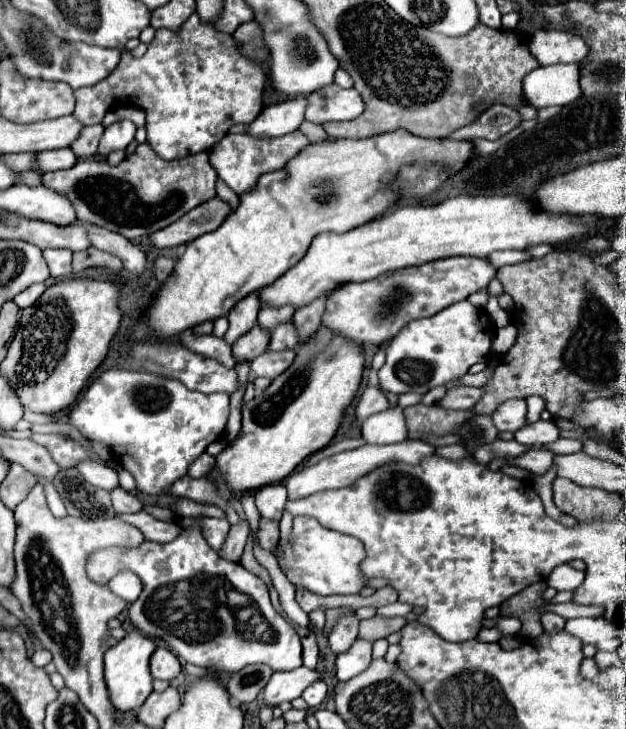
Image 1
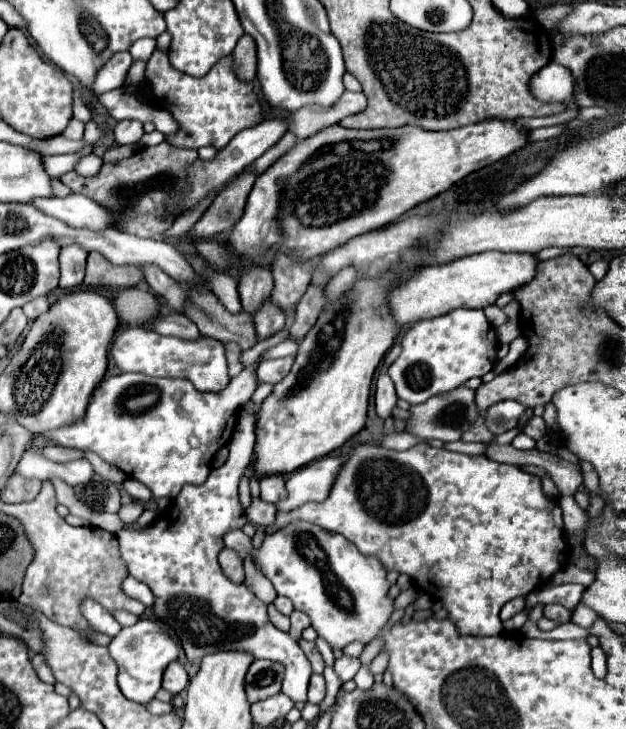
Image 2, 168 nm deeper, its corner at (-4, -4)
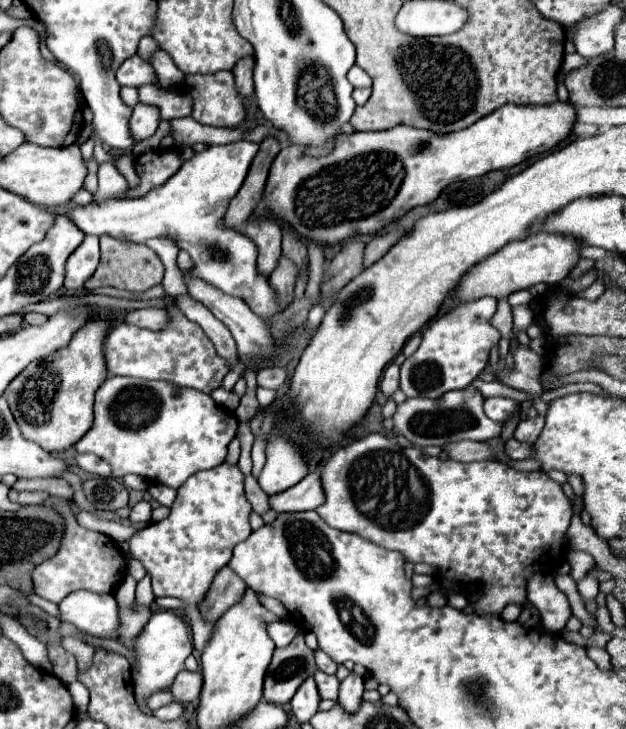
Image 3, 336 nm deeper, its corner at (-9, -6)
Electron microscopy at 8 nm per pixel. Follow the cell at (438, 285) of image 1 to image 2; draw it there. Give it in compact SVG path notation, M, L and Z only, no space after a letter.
M493 250L463 256L447 264L425 266L415 272L411 280L389 292L389 306L399 326L443 316L455 308L485 308L495 304L501 294L513 292L523 286L523 282L529 282L535 276L535 266L539 266L539 260L533 254L503 254Z

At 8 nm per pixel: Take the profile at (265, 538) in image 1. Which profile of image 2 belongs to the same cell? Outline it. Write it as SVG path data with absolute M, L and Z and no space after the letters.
M251 498L251 506L247 508L247 518L257 526L271 526L275 522L275 506L263 502L261 498Z

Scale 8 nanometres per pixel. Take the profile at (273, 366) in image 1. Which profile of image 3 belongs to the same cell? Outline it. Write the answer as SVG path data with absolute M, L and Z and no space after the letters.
M268 366L268 368L262 368L258 372L258 386L262 388L272 388L272 390L278 390L288 378L288 372L286 368L280 368L280 366Z

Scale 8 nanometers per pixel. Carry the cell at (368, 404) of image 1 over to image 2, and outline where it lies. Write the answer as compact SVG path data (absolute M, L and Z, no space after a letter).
M379 374L377 382L375 382L375 408L377 414L381 418L389 418L391 410L395 408L397 402L397 394L395 394L395 386L389 378L389 374Z

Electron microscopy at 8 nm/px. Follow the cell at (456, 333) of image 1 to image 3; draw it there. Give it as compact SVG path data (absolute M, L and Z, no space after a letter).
M480 298L460 304L448 314L436 318L422 330L418 350L400 366L400 390L408 398L440 398L450 390L470 386L486 368L492 348L498 346L500 332L492 326L496 300Z

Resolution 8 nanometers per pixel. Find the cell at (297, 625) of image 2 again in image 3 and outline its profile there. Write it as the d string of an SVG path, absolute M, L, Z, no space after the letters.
M304 630L288 648L276 648L264 678L264 698L272 704L288 704L298 686L316 672L314 652L304 644Z

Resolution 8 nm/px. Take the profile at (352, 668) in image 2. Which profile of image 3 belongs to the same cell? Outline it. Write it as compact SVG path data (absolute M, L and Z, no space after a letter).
M350 672L342 682L340 682L340 696L338 704L346 712L356 712L358 704L362 702L362 692L364 692L364 678Z

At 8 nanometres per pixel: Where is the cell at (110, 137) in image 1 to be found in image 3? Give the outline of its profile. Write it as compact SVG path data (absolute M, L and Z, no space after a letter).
M138 104L132 110L132 118L130 118L130 132L134 136L136 142L150 138L160 122L160 112L156 106L148 106L148 104Z

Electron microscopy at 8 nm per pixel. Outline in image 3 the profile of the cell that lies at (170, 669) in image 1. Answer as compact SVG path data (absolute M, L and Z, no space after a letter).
M182 670L182 672L176 676L170 692L174 694L174 698L176 698L178 702L192 702L192 700L198 698L200 688L202 688L202 674L200 674L200 672Z

